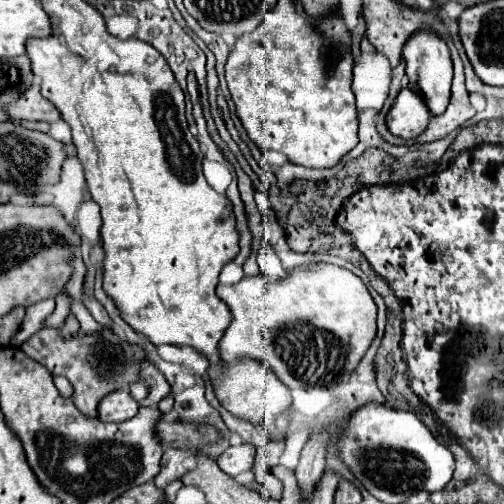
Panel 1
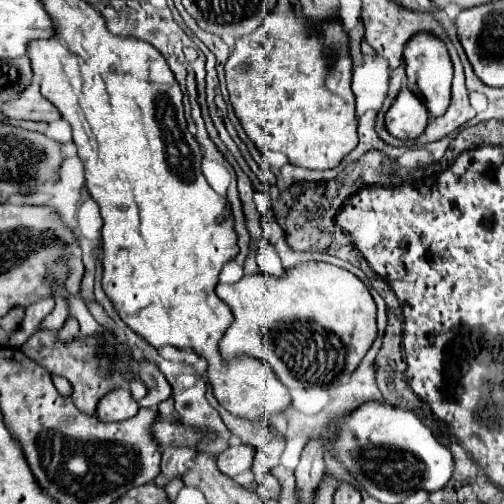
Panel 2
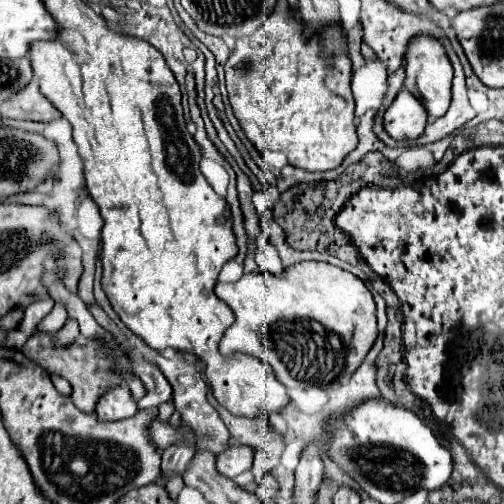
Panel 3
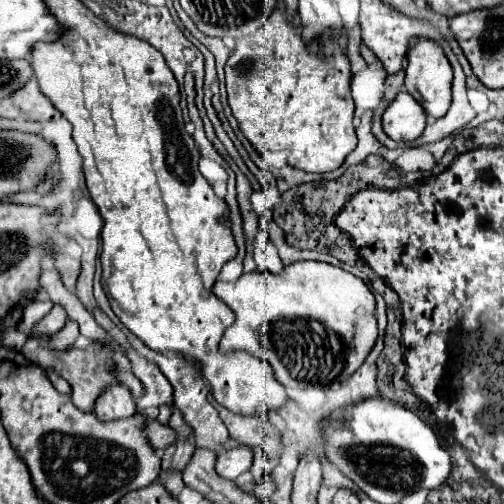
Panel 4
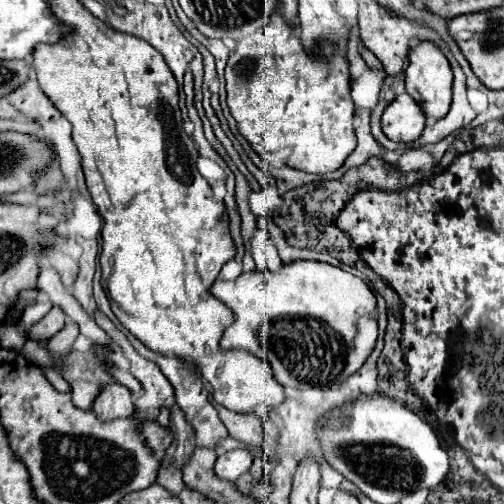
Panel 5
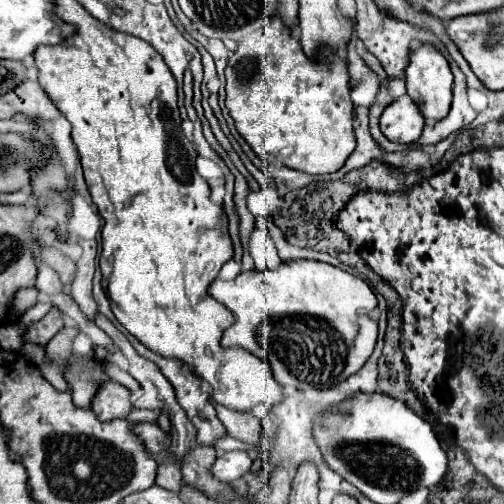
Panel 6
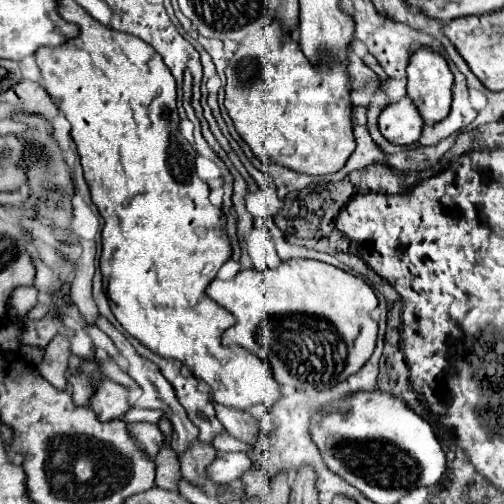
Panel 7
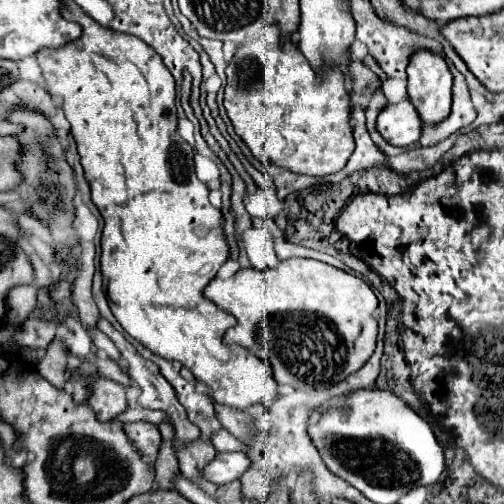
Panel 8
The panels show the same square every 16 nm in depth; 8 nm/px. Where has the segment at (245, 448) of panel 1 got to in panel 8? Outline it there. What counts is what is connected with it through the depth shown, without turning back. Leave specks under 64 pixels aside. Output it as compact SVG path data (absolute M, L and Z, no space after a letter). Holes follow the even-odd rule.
M222 452L204 468L204 478L216 486L230 484L232 480L238 480L248 466L250 460L244 452Z

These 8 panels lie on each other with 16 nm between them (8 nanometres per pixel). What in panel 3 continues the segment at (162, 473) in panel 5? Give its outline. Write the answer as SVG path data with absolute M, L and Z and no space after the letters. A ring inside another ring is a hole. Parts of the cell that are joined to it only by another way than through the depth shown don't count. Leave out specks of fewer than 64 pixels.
M182 475L172 476L172 478L168 478L166 484L164 485L167 493L169 494L170 498L175 500L180 493L180 490L184 488L185 484L182 479Z

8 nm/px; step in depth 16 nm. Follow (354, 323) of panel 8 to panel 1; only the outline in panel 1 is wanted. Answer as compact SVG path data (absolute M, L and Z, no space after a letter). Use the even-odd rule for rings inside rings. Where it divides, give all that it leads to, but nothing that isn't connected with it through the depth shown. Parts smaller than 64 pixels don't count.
M314 264L310 268L296 268L288 274L286 280L282 282L268 282L266 276L246 276L242 278L238 284L234 286L222 286L218 284L216 288L216 294L220 300L224 300L230 308L230 314L232 314L232 322L228 326L228 330L224 332L223 337L220 340L220 356L224 362L236 362L236 360L242 360L242 358L252 358L252 360L260 360L264 362L268 368L272 368L272 372L288 386L288 388L314 388L314 386L332 386L332 384L340 384L344 378L348 378L352 374L352 370L356 368L356 364L362 360L362 356L366 354L370 342L374 340L376 336L376 304L368 292L368 288L364 286L364 282L352 274L350 270L346 268L340 268L340 266L332 266L332 264Z

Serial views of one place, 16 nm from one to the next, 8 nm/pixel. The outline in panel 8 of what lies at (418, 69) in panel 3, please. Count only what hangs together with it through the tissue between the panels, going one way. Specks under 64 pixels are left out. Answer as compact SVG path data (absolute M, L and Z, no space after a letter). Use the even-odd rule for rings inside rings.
M422 48L420 52L416 52L416 56L412 56L408 64L408 96L424 124L438 124L448 116L452 104L452 74L440 54Z

